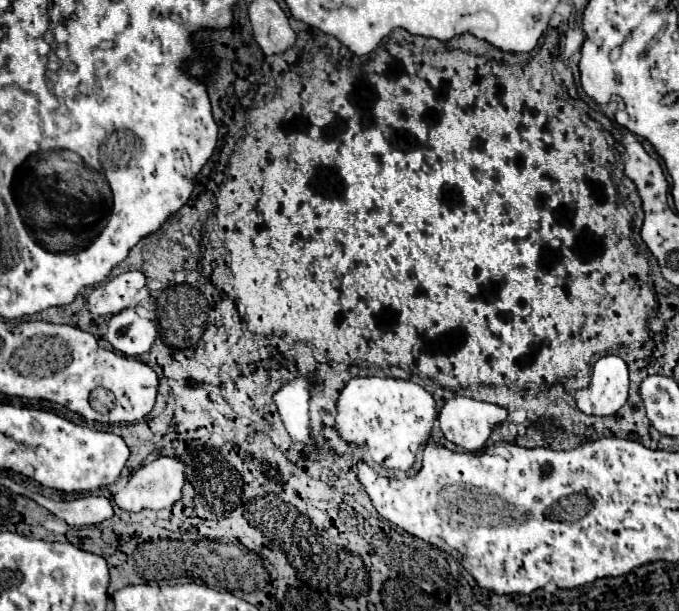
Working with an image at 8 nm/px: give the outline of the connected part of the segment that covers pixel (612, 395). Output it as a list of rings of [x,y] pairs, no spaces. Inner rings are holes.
[[[601,357],[593,367],[593,377],[587,387],[577,389],[575,403],[587,415],[615,413],[625,401],[629,391],[629,373],[621,357]]]

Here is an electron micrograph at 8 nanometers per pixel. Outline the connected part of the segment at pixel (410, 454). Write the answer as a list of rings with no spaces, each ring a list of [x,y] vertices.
[[[355,377],[347,383],[337,401],[341,437],[349,443],[365,445],[371,459],[383,467],[399,467],[403,471],[415,463],[417,449],[431,437],[435,417],[437,411],[431,393],[409,379]]]

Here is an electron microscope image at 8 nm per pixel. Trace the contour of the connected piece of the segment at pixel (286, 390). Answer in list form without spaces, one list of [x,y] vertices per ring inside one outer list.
[[[295,379],[293,383],[287,383],[281,387],[275,395],[275,405],[281,413],[283,425],[293,441],[301,443],[305,447],[305,453],[309,451],[309,457],[313,455],[313,429],[309,421],[309,389],[305,379]]]

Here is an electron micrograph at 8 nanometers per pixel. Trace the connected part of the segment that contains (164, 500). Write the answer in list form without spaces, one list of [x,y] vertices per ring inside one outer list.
[[[165,455],[155,459],[153,463],[143,465],[141,469],[137,469],[129,483],[125,485],[125,489],[115,493],[115,503],[123,509],[123,511],[143,511],[143,509],[167,509],[173,507],[179,499],[181,499],[181,489],[187,483],[187,467],[185,463],[177,457],[177,455]]]

